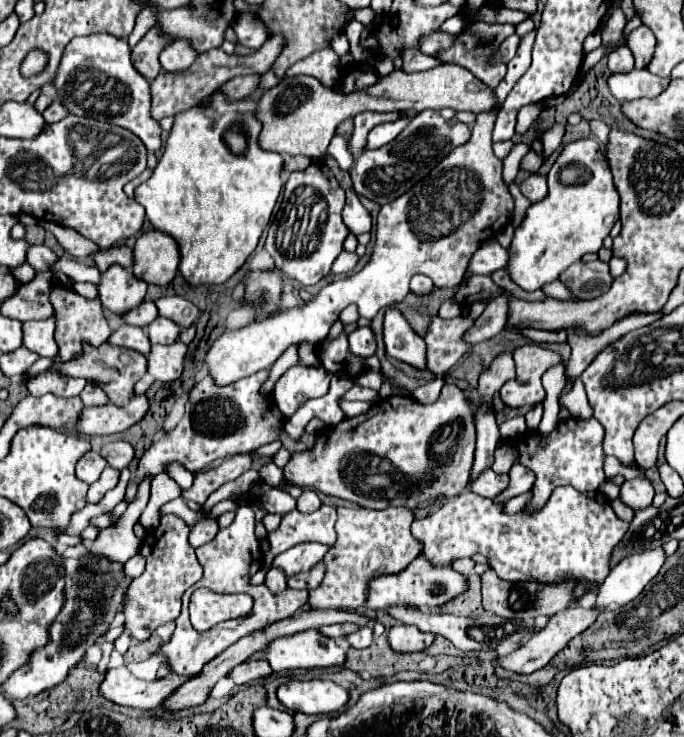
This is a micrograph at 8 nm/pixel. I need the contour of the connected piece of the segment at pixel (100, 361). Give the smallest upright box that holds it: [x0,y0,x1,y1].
[50,342,146,406]

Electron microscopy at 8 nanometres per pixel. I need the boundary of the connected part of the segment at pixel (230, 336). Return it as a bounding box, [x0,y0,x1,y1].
[206,30,534,386]

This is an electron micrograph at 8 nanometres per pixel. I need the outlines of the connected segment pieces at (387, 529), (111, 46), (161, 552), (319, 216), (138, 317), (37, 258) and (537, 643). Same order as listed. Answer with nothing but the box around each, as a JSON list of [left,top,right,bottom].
[[310,508,422,612],[54,34,162,152],[122,514,202,642],[266,162,350,286],[124,302,158,328],[26,244,58,272],[496,604,598,674]]

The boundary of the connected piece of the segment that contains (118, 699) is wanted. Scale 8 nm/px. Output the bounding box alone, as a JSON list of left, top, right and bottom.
[100,666,190,710]

